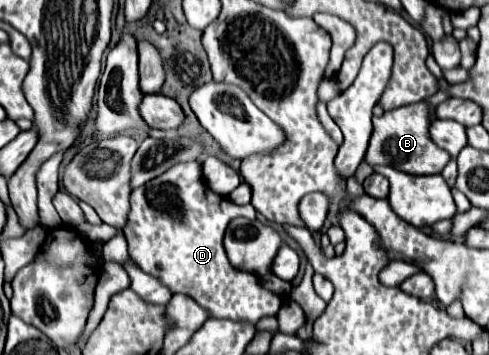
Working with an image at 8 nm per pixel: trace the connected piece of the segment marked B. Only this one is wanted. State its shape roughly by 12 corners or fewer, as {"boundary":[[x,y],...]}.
{"boundary":[[426,101],[372,119],[370,167],[440,173],[450,161],[430,141]]}

